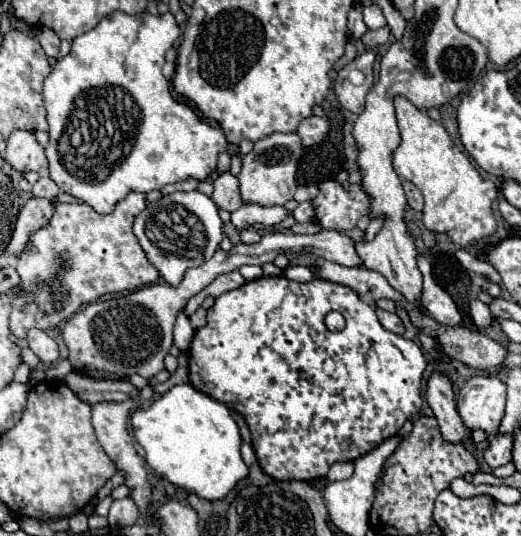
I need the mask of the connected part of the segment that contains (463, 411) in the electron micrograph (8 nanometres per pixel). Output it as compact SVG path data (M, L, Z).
M495 375L469 379L465 387L459 391L457 411L469 431L483 431L487 437L491 437L499 431L501 419L505 415L505 383Z

